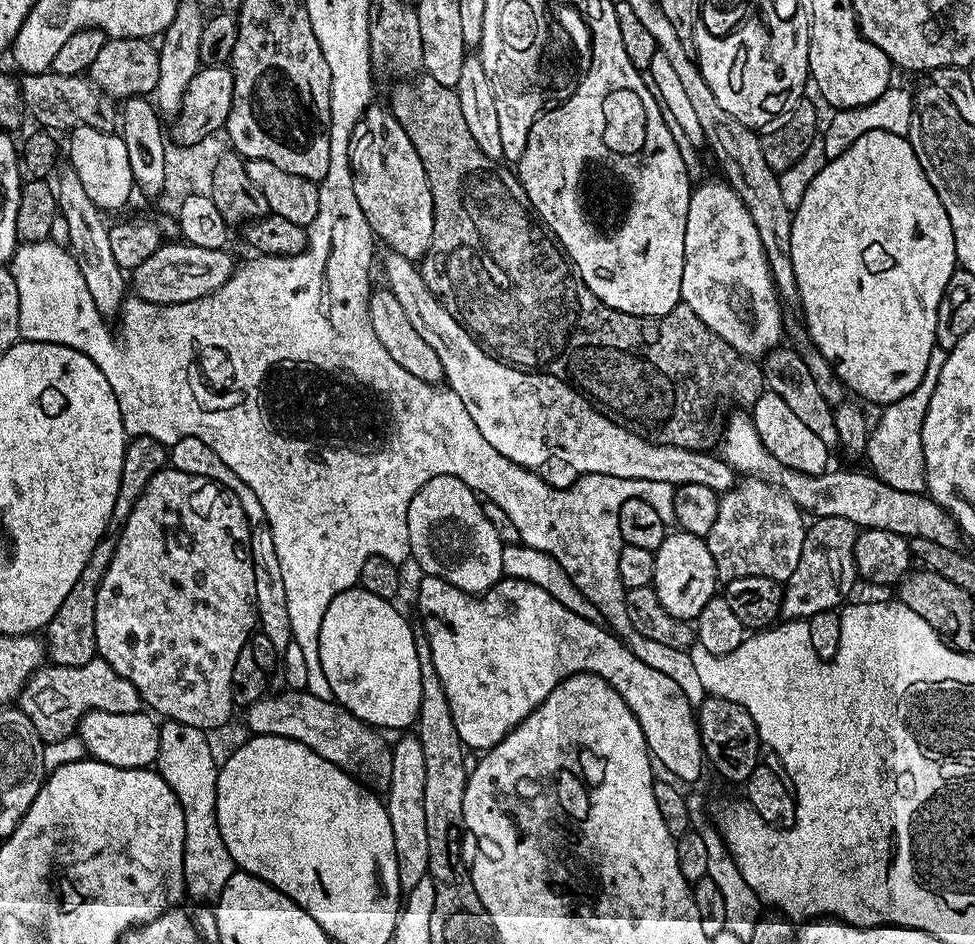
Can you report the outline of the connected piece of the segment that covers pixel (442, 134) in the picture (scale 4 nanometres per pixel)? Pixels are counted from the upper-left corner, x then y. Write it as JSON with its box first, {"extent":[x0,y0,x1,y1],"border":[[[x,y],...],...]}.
{"extent":[390,74,766,449],"border":[[[427,74],[417,75],[411,82],[393,83],[392,86],[390,111],[406,130],[410,142],[414,142],[414,150],[418,150],[418,158],[422,158],[422,166],[428,170],[428,185],[434,202],[434,238],[430,242],[430,250],[423,260],[419,261],[420,273],[428,289],[440,298],[441,302],[451,310],[452,315],[468,329],[468,333],[480,341],[497,360],[525,370],[548,373],[554,378],[560,379],[587,397],[613,422],[621,424],[642,439],[649,440],[650,443],[703,449],[705,447],[704,439],[708,436],[708,427],[712,424],[712,411],[715,410],[719,400],[733,400],[736,406],[755,404],[756,399],[766,388],[763,367],[755,359],[738,354],[738,350],[734,350],[734,346],[730,346],[730,342],[718,338],[718,334],[714,334],[714,330],[710,330],[704,325],[702,318],[698,318],[698,314],[694,314],[694,310],[679,303],[674,306],[674,310],[661,316],[635,316],[606,306],[592,294],[572,261],[568,259],[560,241],[548,228],[545,220],[536,213],[536,209],[532,207],[528,195],[524,192],[523,184],[515,175],[503,176],[496,169],[499,168],[497,161],[482,154],[482,150],[476,145],[474,138],[470,138],[470,126],[466,126],[466,117],[462,115],[462,104],[457,101],[458,94],[455,88],[442,86],[442,82],[434,82],[434,78]]]}

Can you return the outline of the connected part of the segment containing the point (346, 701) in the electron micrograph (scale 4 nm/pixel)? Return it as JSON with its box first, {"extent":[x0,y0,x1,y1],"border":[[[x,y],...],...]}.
{"extent":[318,588,422,730],"border":[[[348,588],[338,594],[330,606],[326,606],[326,618],[322,618],[322,630],[318,634],[318,658],[322,674],[326,674],[326,682],[330,682],[332,700],[377,730],[411,729],[417,723],[422,702],[422,677],[414,628],[408,625],[407,618],[396,606],[393,601],[378,598],[378,594],[370,594],[370,590],[365,588]]]}

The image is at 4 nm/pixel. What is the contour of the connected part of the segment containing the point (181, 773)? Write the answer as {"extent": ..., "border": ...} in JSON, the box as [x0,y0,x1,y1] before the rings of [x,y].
{"extent":[155,719,237,902],"border":[[[165,719],[163,723],[159,725],[159,730],[160,749],[156,755],[155,767],[158,769],[160,777],[162,777],[170,786],[170,790],[174,790],[174,794],[182,806],[182,814],[186,818],[186,834],[184,835],[184,887],[189,897],[193,896],[194,899],[200,900],[196,902],[208,902],[213,898],[219,897],[220,891],[226,886],[226,882],[230,882],[232,873],[237,871],[235,862],[230,858],[230,850],[226,850],[226,842],[222,842],[222,834],[218,830],[218,822],[216,821],[216,774],[218,771],[218,760],[215,760],[215,758],[212,757],[212,748],[208,745],[207,738],[204,737],[207,736],[205,729],[186,726],[177,720]]]}

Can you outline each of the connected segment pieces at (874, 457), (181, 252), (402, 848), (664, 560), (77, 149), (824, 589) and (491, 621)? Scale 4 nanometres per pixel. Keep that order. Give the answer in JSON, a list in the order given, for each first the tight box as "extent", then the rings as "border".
[{"extent":[866,350,945,493],"border":[[[937,350],[932,353],[932,361],[928,363],[928,374],[924,377],[924,381],[916,387],[910,394],[906,394],[906,398],[902,398],[898,402],[887,405],[883,409],[884,412],[880,416],[880,421],[875,421],[874,427],[871,429],[868,438],[868,451],[866,460],[873,464],[875,475],[881,480],[885,480],[890,486],[894,486],[894,490],[902,490],[903,492],[923,493],[926,488],[926,475],[924,468],[924,446],[922,444],[922,426],[926,418],[926,410],[930,406],[930,398],[934,394],[936,379],[938,378],[942,366],[944,365],[945,353]]]},{"extent":[130,242,234,304],"border":[[[187,242],[179,243],[180,244],[161,243],[160,248],[154,250],[154,254],[150,254],[150,258],[146,258],[146,262],[142,262],[142,266],[131,269],[130,288],[140,299],[150,302],[151,304],[194,302],[198,298],[209,296],[211,292],[216,292],[232,277],[234,263],[232,264],[231,251],[222,248],[218,250],[206,250],[202,246],[194,246]]]},{"extent":[386,734,430,894],"border":[[[404,734],[397,744],[391,745],[392,749],[392,773],[386,789],[386,803],[388,817],[390,818],[390,830],[394,830],[394,854],[398,858],[398,878],[400,879],[400,891],[407,894],[422,882],[422,878],[428,875],[428,863],[430,862],[430,834],[426,834],[426,754],[422,754],[422,742],[416,734]]]},{"extent":[651,530,717,622],"border":[[[683,530],[675,531],[669,531],[665,535],[662,546],[658,546],[654,553],[656,561],[651,587],[656,589],[658,602],[662,602],[662,606],[666,606],[666,610],[674,614],[674,618],[692,622],[702,610],[702,606],[706,606],[706,602],[710,602],[710,598],[717,595],[716,567],[705,537]]]},{"extent":[67,124,134,210],"border":[[[81,124],[71,129],[69,136],[72,137],[68,140],[67,159],[78,170],[78,178],[82,178],[82,186],[85,187],[90,202],[94,202],[101,210],[122,207],[134,193],[130,154],[126,154],[123,135],[94,130]]]},{"extent":[780,516,858,621],"border":[[[821,516],[812,523],[807,525],[804,534],[802,558],[798,558],[798,567],[783,585],[784,601],[780,607],[780,615],[785,621],[808,621],[814,614],[839,609],[845,603],[844,596],[850,595],[852,587],[858,584],[854,560],[854,544],[858,531],[856,524],[837,516]]]},{"extent":[416,575,706,782],"border":[[[421,575],[419,579],[416,608],[420,611],[420,624],[429,640],[434,669],[445,688],[450,714],[465,749],[487,750],[502,742],[502,738],[515,730],[555,690],[557,684],[568,676],[589,672],[605,680],[623,698],[626,706],[630,706],[634,718],[638,718],[638,726],[642,726],[653,761],[673,772],[668,774],[677,781],[695,782],[696,768],[705,767],[706,757],[694,706],[686,694],[682,694],[682,686],[678,686],[674,678],[666,678],[666,674],[658,674],[658,670],[646,666],[646,662],[639,660],[627,644],[603,623],[582,618],[574,614],[574,610],[566,610],[566,606],[562,606],[558,598],[546,594],[542,586],[534,586],[525,580],[501,578],[490,591],[473,594],[450,586],[450,582],[437,576]]]}]

